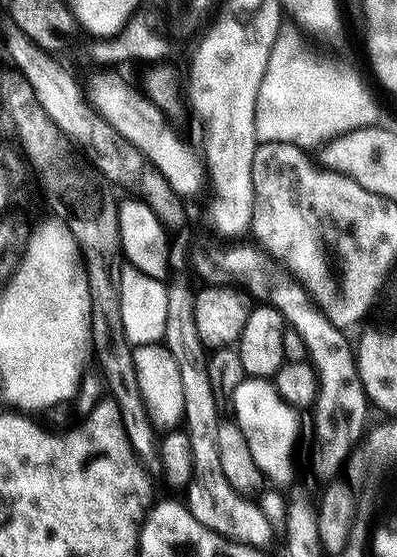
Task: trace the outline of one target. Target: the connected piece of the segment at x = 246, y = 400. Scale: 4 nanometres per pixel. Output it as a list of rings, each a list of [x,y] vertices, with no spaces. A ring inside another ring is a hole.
[[[243,378],[236,385],[232,402],[234,402],[233,422],[237,423],[238,428],[244,433],[244,441],[248,441],[248,453],[252,453],[252,461],[256,461],[263,476],[269,482],[271,479],[274,483],[293,484],[296,479],[294,478],[294,442],[298,439],[299,412],[282,400],[280,393],[274,388],[270,379]]]

